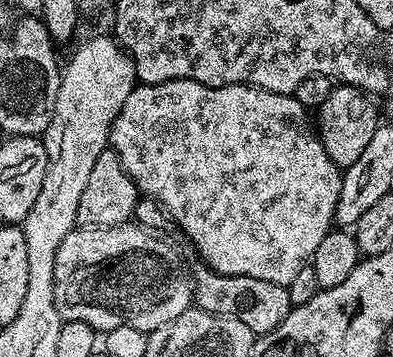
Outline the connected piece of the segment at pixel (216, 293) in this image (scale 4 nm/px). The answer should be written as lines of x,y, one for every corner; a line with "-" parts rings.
205,263
199,266
198,277
196,273
192,281
193,304
197,308
216,315
240,319
240,323
244,323
244,327
248,327
256,335
270,333
276,327
280,327
280,323
284,323
284,319
290,313
291,290
287,286
268,283
268,279
252,279
248,275
224,275

